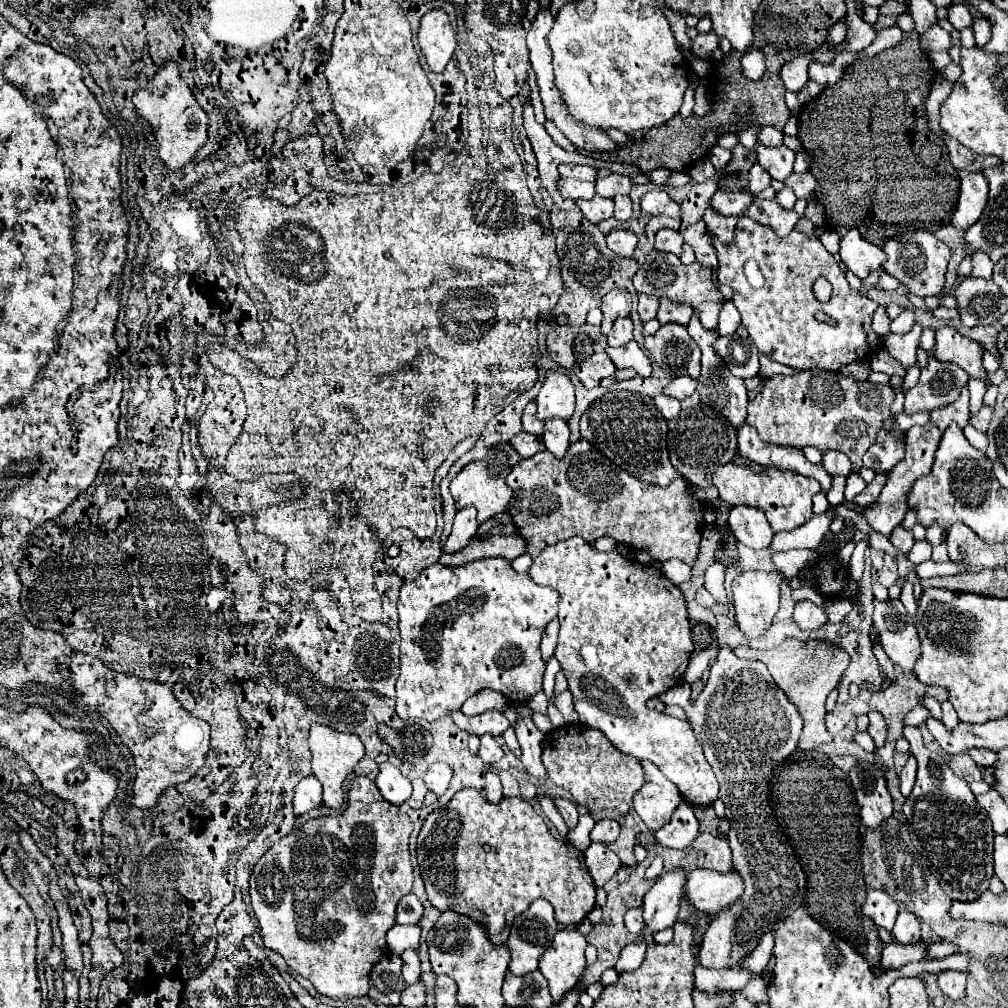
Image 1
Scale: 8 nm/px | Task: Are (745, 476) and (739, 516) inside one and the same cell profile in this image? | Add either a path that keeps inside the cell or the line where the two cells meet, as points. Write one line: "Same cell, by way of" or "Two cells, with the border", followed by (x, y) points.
Two cells, with the border (732, 508), (739, 504), (744, 504), (764, 512), (775, 534)

